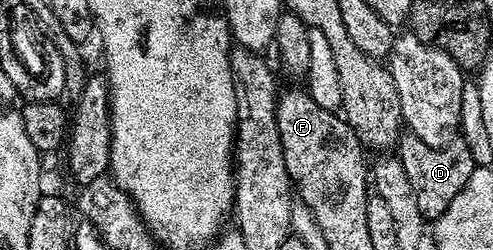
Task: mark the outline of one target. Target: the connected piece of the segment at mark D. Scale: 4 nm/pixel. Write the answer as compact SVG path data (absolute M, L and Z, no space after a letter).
M406 131L401 134L396 144L396 157L401 161L408 180L412 183L412 189L416 193L417 206L426 219L437 219L448 211L448 203L464 191L464 183L472 176L476 168L473 156L469 148L459 147L434 148L424 143L412 132Z

